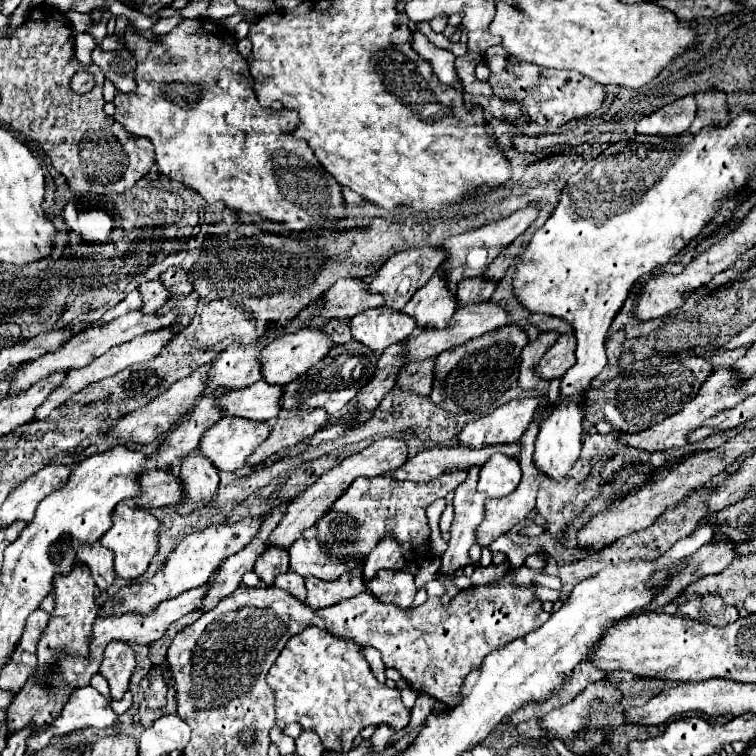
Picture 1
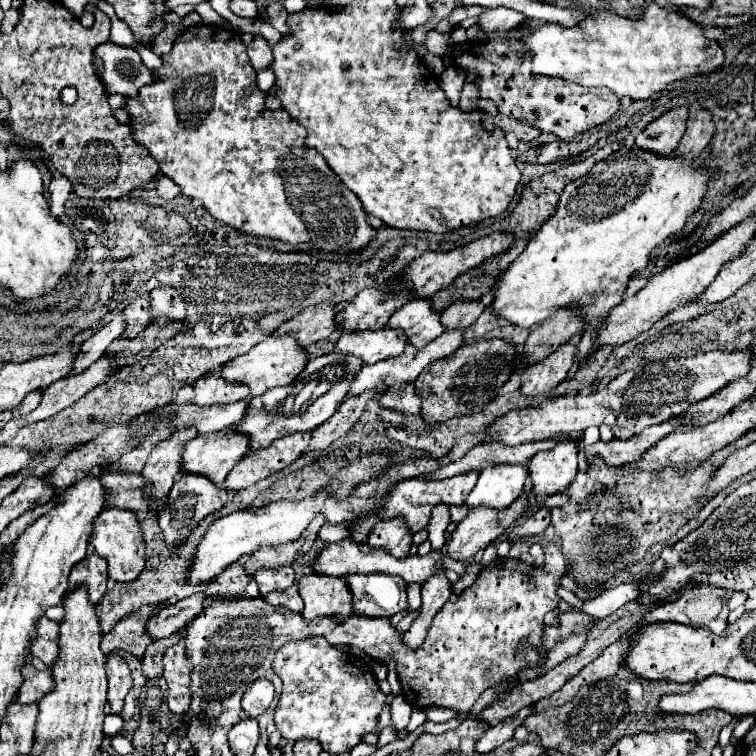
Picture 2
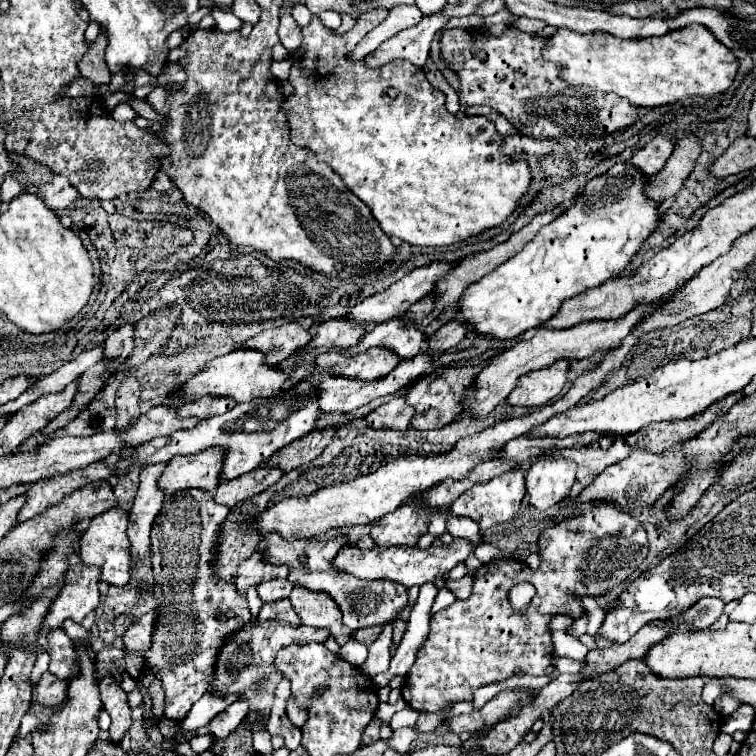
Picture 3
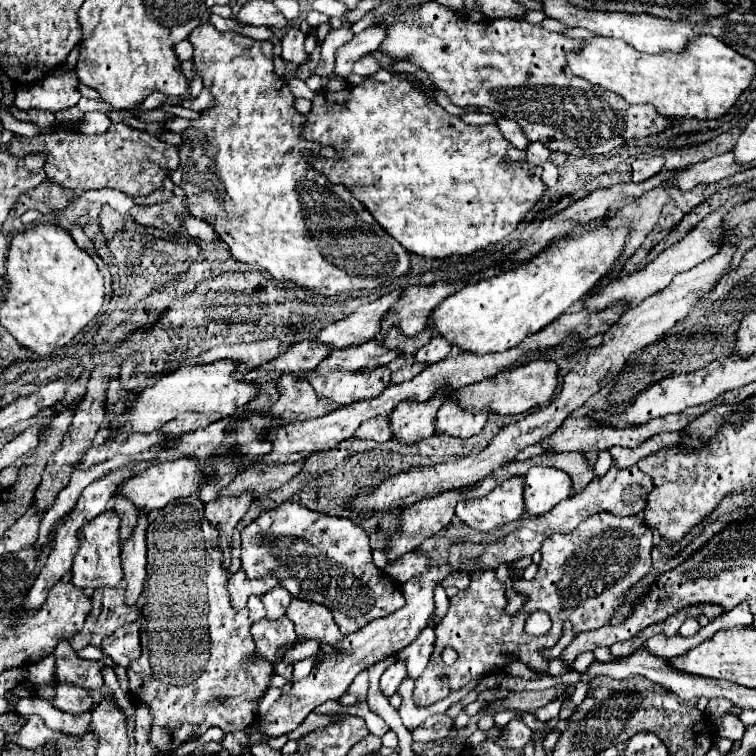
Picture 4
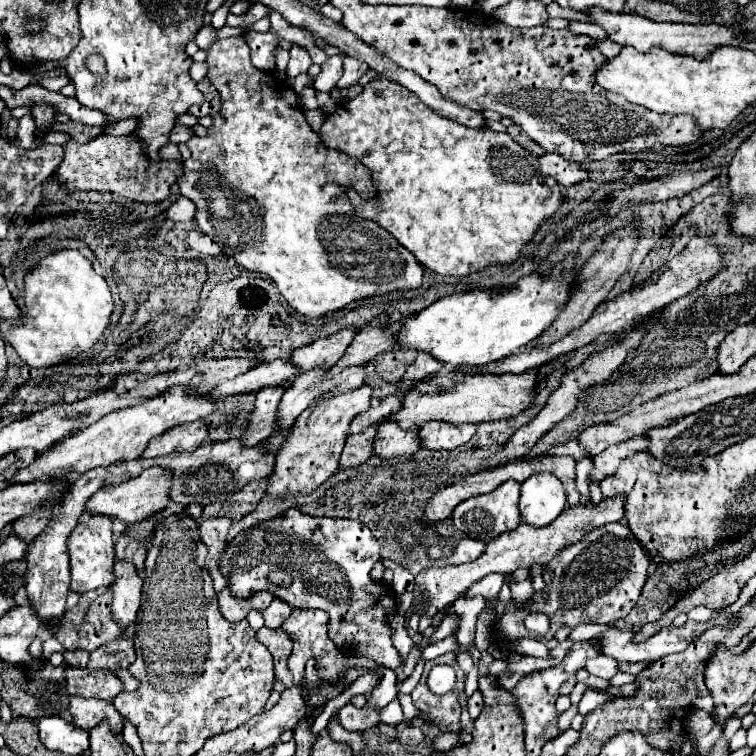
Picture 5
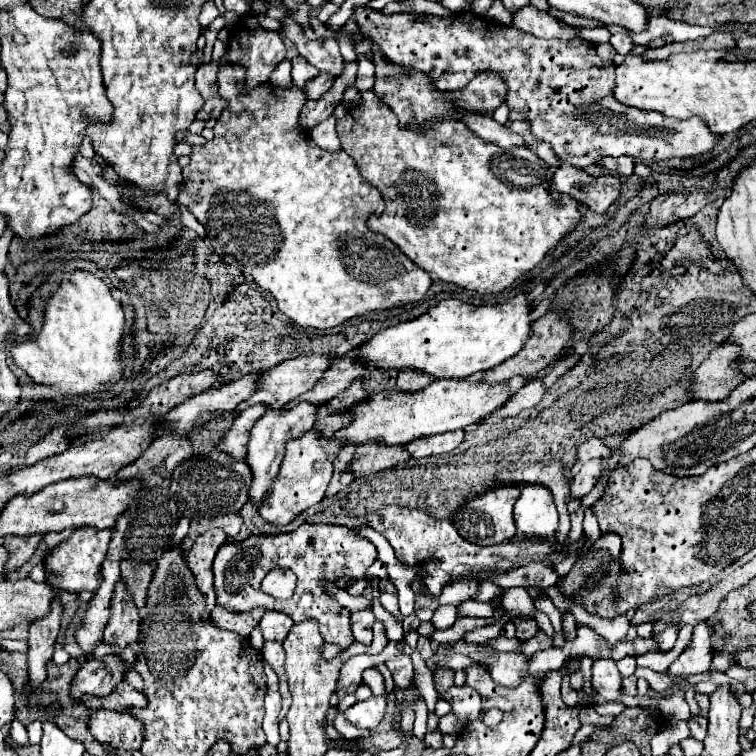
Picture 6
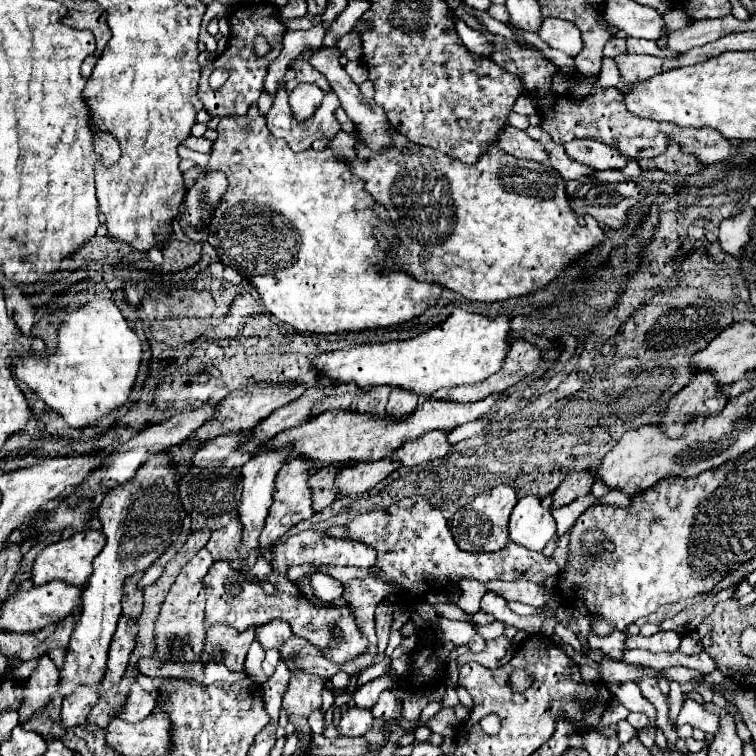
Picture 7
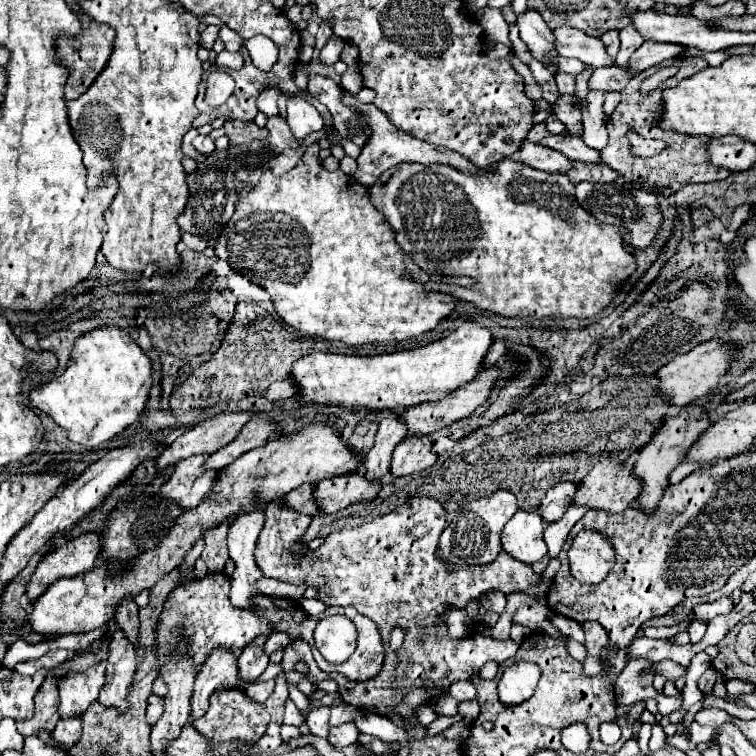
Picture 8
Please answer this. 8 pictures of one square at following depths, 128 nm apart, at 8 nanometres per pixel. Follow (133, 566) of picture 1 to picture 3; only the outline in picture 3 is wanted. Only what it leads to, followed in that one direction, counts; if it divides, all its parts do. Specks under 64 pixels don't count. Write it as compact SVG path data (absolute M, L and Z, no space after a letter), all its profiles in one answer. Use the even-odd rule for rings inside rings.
M112 508L102 512L100 516L94 516L88 530L80 538L80 558L84 564L94 564L102 568L102 582L114 584L114 586L126 586L130 582L130 566L132 566L132 554L128 544L128 512L122 508Z

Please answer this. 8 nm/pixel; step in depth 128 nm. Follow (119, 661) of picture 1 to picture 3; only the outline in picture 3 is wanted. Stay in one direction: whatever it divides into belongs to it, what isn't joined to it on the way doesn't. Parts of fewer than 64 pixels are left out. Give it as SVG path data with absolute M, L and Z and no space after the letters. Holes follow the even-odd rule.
M112 674L100 680L100 696L104 710L110 714L112 724L110 724L110 740L118 744L124 738L124 732L130 728L132 718L130 718L130 708L126 700L126 692L122 690L120 682L114 680Z

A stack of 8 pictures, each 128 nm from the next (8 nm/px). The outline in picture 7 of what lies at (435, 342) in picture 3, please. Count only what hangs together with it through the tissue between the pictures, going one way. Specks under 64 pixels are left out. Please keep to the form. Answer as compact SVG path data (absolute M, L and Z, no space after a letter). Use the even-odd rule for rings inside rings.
M392 388L390 392L390 400L386 406L386 414L400 418L406 416L410 412L414 412L414 408L418 406L420 396L416 396L416 392L404 392L402 388Z

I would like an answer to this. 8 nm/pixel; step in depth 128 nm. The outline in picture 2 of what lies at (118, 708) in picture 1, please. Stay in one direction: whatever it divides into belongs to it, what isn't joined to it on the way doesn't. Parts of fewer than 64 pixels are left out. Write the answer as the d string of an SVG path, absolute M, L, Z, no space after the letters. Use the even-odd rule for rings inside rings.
M130 692L130 694L126 696L126 702L124 702L124 708L122 708L120 716L122 716L124 720L130 720L130 718L134 716L134 712L136 712L136 704L138 704L138 700L136 700L136 696Z

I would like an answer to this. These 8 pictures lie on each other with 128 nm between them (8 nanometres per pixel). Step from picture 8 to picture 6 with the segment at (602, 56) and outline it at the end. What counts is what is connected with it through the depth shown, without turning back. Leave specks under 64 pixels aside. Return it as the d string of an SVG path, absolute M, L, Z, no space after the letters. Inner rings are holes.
M528 4L520 8L520 12L512 14L512 28L540 36L540 38L560 38L570 40L576 36L572 28L562 28L554 16L550 16L544 10L538 10L536 6Z

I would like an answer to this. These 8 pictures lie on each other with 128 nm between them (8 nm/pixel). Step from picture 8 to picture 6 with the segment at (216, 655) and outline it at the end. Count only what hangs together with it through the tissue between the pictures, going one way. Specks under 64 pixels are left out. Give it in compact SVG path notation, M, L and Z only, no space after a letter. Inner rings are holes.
M216 604L210 618L224 630L238 632L240 636L250 636L252 628L260 622L262 614L264 614L262 608L258 610L254 608L252 612L226 612L226 608L220 608L220 604Z

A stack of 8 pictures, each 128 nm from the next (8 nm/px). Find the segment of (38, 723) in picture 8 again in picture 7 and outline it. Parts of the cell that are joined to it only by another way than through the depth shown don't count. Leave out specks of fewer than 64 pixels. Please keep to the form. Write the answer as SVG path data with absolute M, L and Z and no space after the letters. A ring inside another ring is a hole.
M48 654L38 656L38 664L32 674L24 680L24 704L20 706L20 722L26 722L38 708L46 706L58 694L60 670Z

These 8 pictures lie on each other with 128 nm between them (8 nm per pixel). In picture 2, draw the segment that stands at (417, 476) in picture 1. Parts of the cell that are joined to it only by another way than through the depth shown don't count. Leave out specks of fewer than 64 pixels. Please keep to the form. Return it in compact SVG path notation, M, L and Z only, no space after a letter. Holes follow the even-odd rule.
M488 442L478 444L476 448L468 450L460 460L438 468L434 474L422 476L424 480L446 480L456 474L464 474L470 470L482 470L488 464L526 464L538 450L536 442L520 444L520 446L506 446L502 442Z

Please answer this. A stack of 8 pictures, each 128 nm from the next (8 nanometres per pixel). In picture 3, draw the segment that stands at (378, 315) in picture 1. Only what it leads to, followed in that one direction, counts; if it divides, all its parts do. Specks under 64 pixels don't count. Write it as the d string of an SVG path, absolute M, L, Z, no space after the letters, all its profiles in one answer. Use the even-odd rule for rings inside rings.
M336 348L336 352L324 352L316 356L316 370L330 368L336 376L376 380L386 376L398 362L400 358L386 348L370 348L368 352L356 356L344 356L344 350Z

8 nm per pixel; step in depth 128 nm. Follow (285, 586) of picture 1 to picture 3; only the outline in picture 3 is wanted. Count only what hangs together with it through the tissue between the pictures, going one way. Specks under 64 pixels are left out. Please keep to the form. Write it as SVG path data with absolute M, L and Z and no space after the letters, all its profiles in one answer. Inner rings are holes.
M278 600L276 604L262 604L262 610L260 610L258 618L260 620L274 618L274 620L282 620L282 622L288 622L288 624L294 624L294 626L300 624L298 616L294 614L294 608L292 608L290 600Z

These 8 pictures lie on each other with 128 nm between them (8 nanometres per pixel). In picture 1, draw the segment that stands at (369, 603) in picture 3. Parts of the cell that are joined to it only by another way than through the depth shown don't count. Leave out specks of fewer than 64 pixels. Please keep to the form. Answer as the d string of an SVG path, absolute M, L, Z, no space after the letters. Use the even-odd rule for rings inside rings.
M380 570L370 582L368 590L382 602L392 602L400 608L410 608L416 596L414 576L406 570Z

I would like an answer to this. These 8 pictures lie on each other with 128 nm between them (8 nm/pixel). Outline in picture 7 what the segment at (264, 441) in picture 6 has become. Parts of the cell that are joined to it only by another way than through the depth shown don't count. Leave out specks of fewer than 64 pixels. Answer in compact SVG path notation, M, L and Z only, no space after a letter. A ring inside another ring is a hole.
M262 448L256 456L252 456L242 468L242 502L240 502L240 522L244 526L244 534L242 534L242 544L238 548L238 552L248 560L248 564L254 564L256 560L256 552L258 552L258 536L264 528L264 520L268 516L268 508L272 506L272 496L274 496L274 482L276 482L276 474L280 470L280 466L284 464L284 460L288 458L288 448L284 448L284 452L272 452L272 448Z

